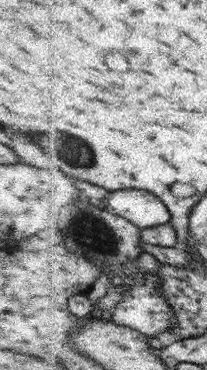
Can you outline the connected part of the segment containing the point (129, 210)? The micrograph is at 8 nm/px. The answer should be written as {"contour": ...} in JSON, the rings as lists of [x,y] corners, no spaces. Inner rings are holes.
{"contour":[[[124,189],[110,192],[108,207],[138,225],[142,229],[165,225],[172,221],[167,204],[152,191],[146,189]]]}

